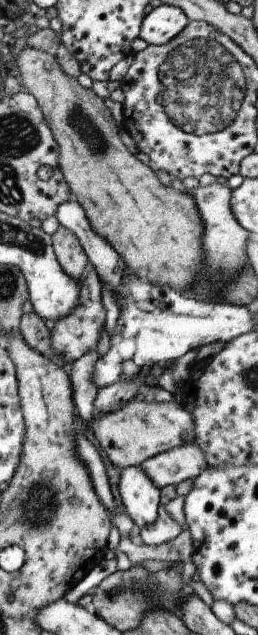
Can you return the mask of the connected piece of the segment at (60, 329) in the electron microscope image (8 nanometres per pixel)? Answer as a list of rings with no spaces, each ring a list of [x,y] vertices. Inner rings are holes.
[[[88,264],[81,278],[81,297],[77,299],[77,307],[73,307],[73,311],[69,315],[54,321],[53,329],[49,331],[51,349],[53,349],[51,359],[57,360],[61,357],[58,360],[59,364],[63,361],[71,363],[71,361],[79,359],[81,355],[85,355],[87,351],[95,351],[105,325],[105,311],[101,305],[100,289],[100,279],[95,270]],[[55,355],[57,355],[57,358],[55,358]]]

